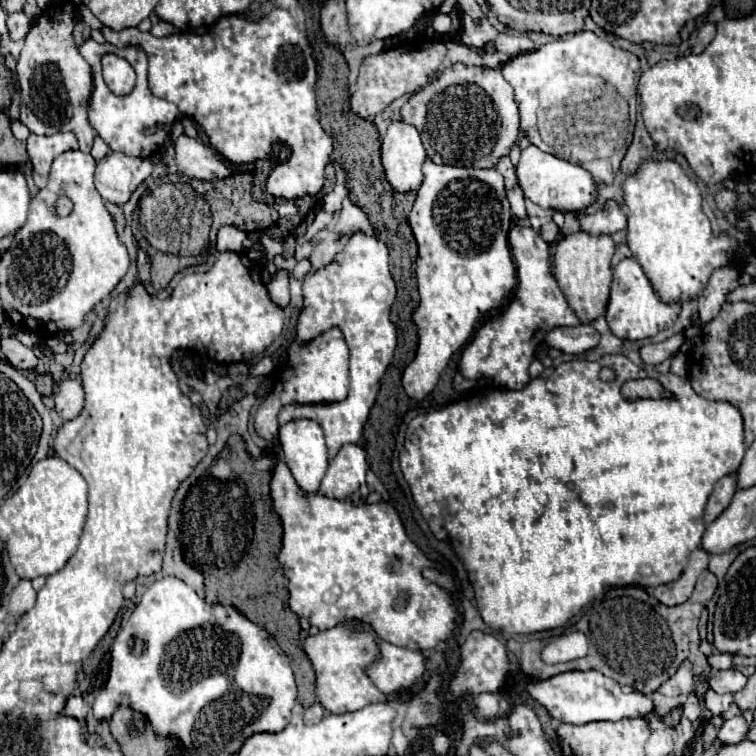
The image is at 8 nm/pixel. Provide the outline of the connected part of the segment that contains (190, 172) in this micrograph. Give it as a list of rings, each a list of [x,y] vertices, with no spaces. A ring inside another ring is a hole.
[[[180,135],[174,142],[174,149],[180,175],[204,181],[216,181],[230,175],[230,169],[212,149],[204,147],[200,141],[188,135]]]

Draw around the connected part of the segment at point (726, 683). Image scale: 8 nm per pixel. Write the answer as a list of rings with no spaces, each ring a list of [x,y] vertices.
[[[736,669],[716,671],[708,677],[708,685],[716,693],[738,693],[746,685],[746,677]]]

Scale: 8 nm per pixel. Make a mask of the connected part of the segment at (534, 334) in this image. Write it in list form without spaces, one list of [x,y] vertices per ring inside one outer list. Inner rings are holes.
[[[512,227],[508,241],[516,261],[516,297],[508,303],[506,311],[496,313],[474,333],[472,341],[462,351],[460,373],[466,379],[492,377],[500,387],[520,389],[526,387],[526,383],[530,383],[532,379],[528,367],[534,361],[534,351],[546,337],[546,333],[560,325],[576,327],[580,321],[568,307],[556,279],[550,273],[548,243],[538,235],[538,231],[534,231],[532,227]]]

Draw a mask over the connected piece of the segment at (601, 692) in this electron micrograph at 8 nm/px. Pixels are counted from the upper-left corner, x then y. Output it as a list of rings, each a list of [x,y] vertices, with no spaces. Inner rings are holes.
[[[570,671],[554,675],[546,681],[536,681],[528,685],[528,693],[548,709],[554,719],[572,725],[584,725],[590,721],[620,721],[624,717],[646,717],[650,715],[656,705],[652,699],[640,691],[622,693],[620,685],[602,675],[600,671]]]

